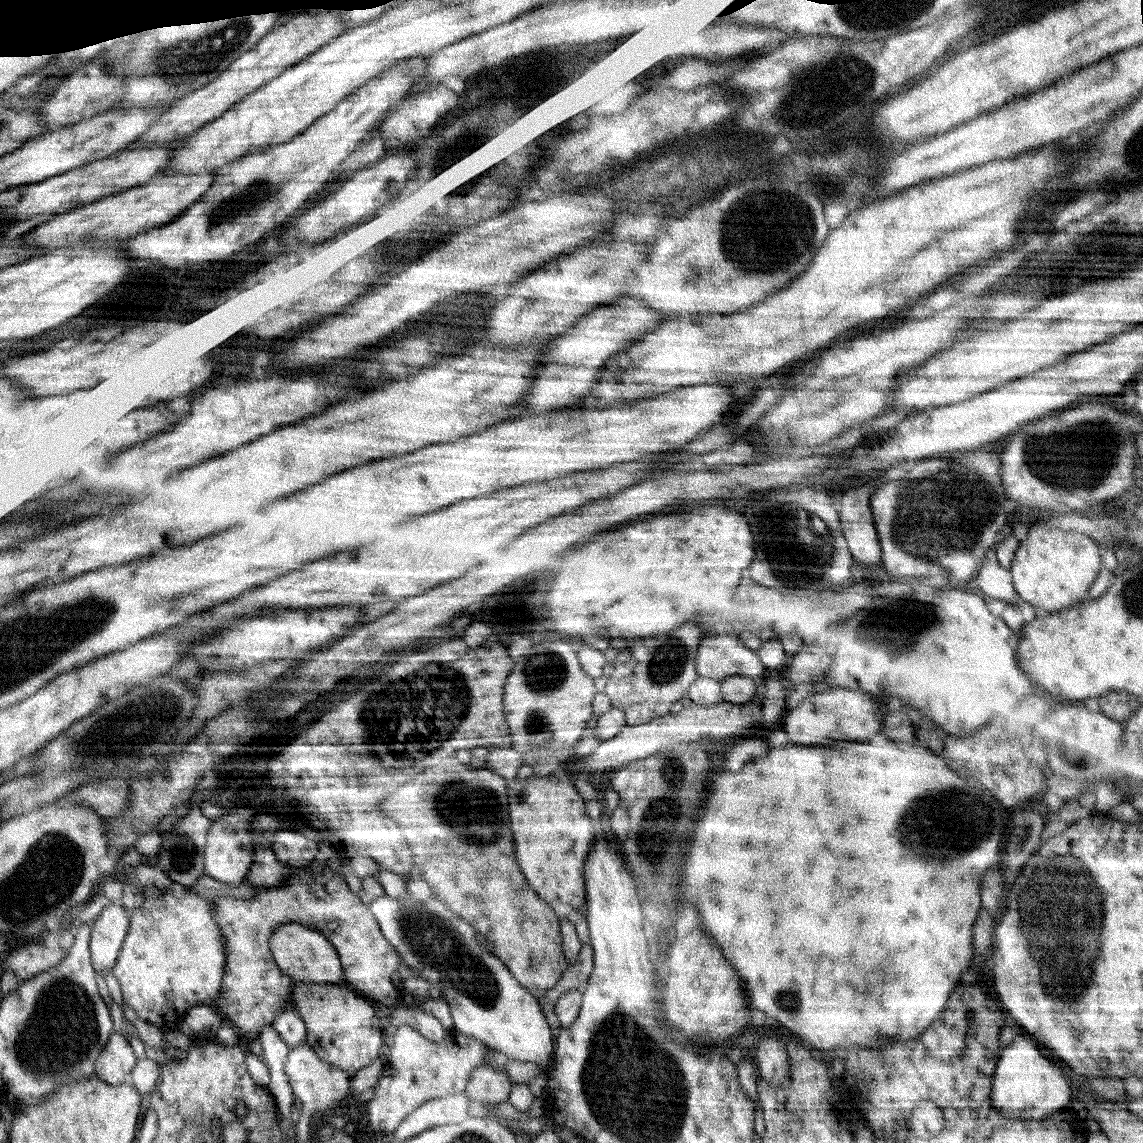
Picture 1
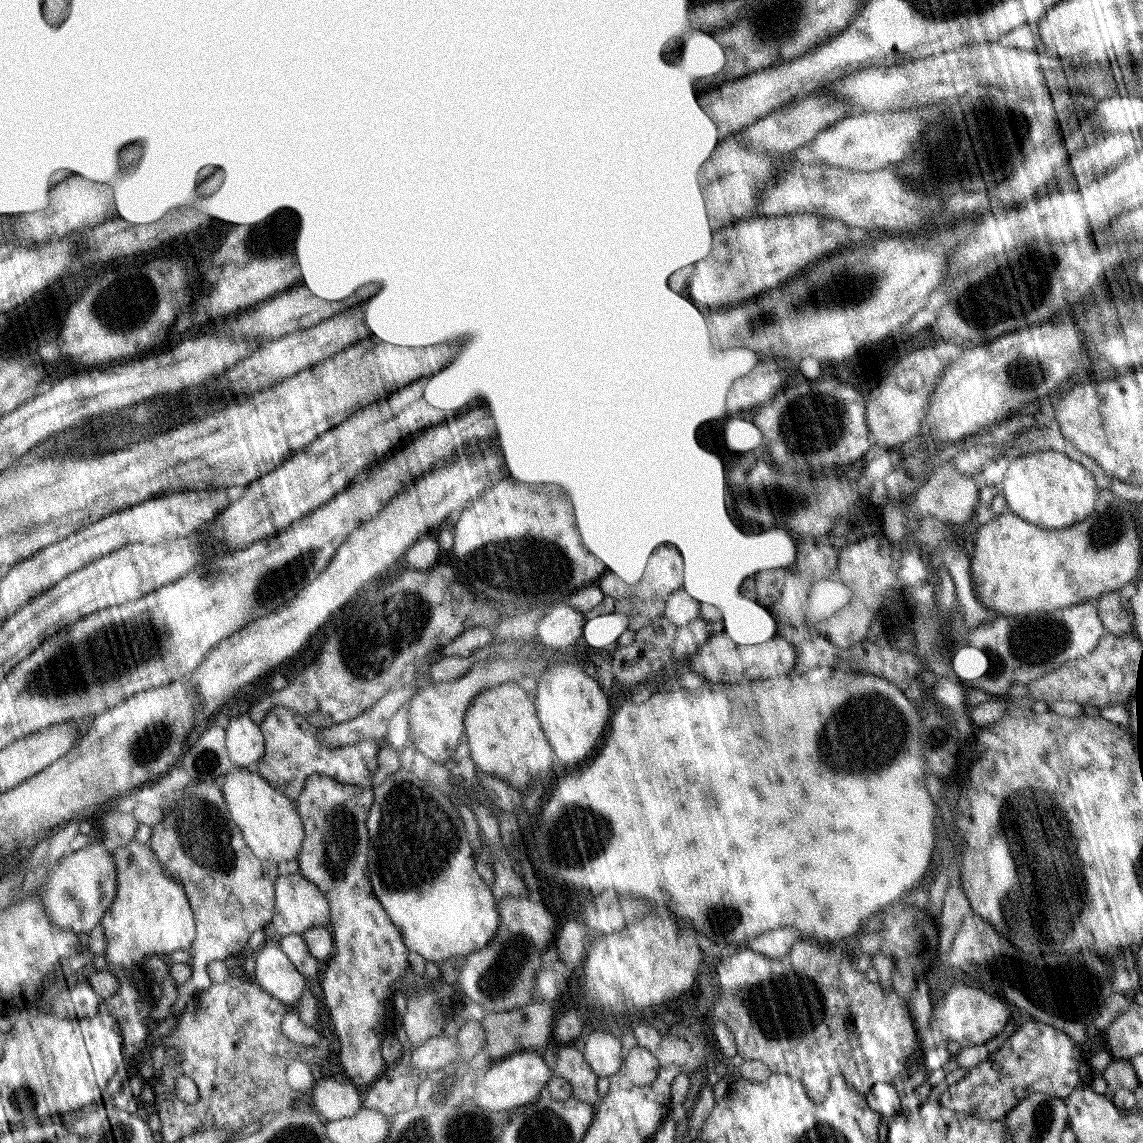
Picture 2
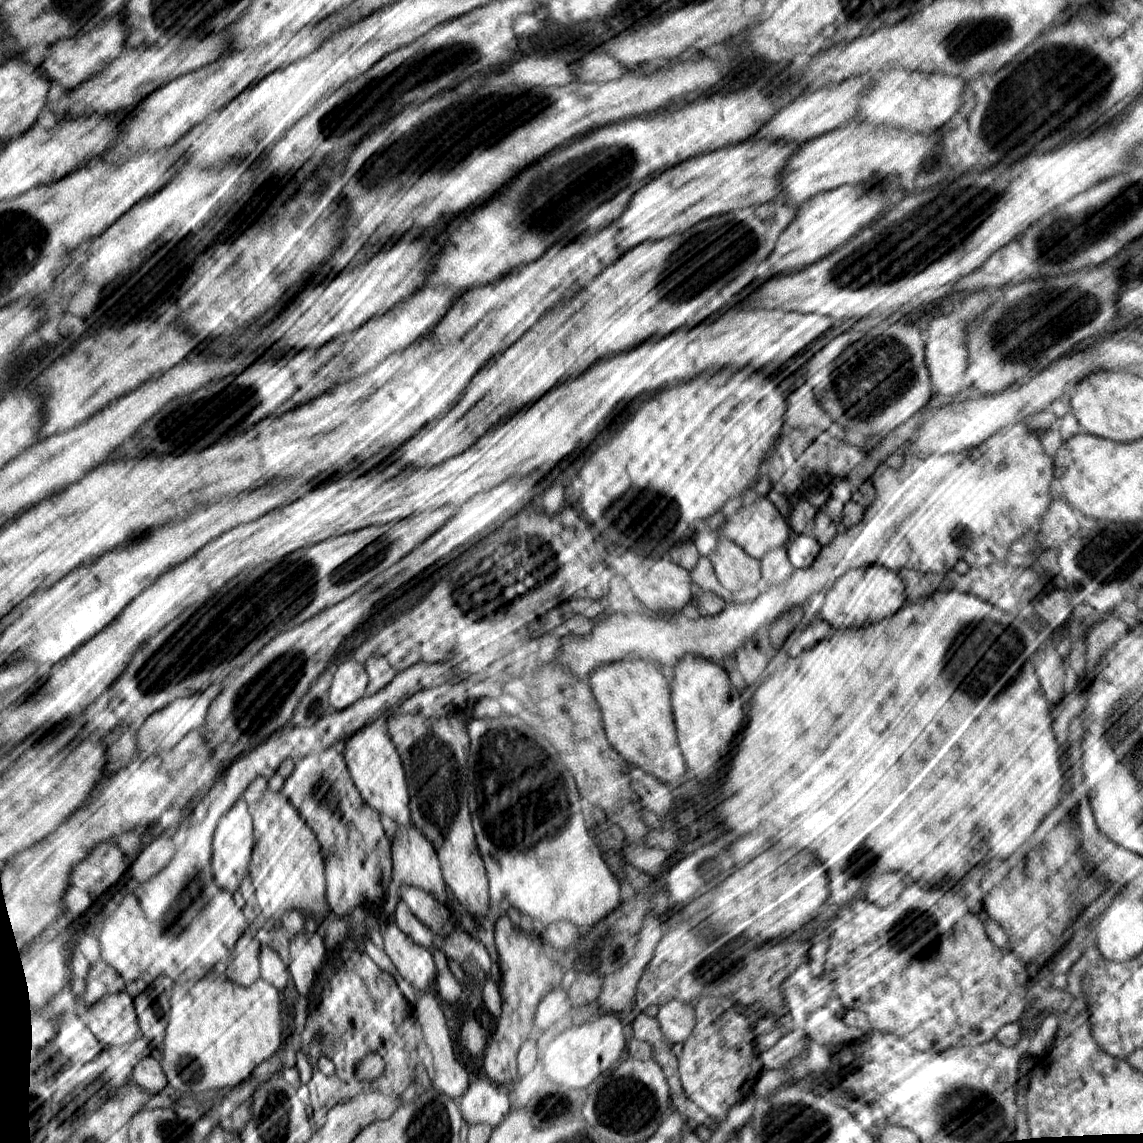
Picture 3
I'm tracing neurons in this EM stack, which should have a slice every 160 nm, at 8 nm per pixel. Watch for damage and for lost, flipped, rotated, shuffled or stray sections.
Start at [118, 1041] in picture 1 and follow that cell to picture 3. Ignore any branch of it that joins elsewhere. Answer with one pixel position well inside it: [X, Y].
[246, 966]

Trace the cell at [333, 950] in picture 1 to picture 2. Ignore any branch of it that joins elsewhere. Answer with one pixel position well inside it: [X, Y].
[272, 827]

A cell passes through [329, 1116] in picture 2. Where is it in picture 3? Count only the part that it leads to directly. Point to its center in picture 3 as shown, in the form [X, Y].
[449, 1077]

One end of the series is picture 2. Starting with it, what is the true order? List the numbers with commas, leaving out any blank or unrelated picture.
2, 3, 1

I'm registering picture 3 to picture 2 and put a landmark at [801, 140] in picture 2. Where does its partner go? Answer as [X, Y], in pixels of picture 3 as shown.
[897, 99]

